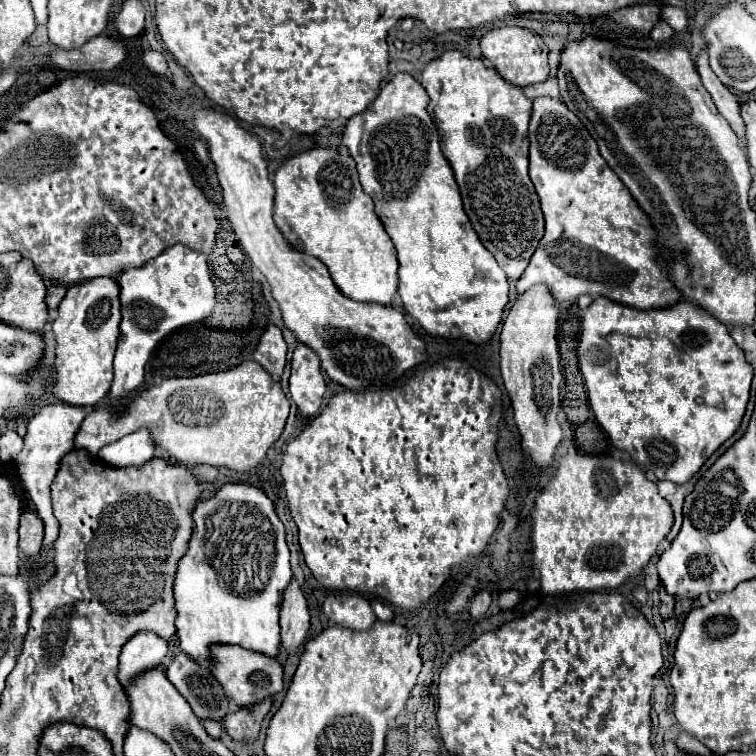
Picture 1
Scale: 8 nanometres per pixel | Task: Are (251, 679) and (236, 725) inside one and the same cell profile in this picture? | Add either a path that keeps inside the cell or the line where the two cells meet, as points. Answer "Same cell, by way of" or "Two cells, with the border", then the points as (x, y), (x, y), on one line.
Two cells, with the border (237, 708), (246, 708), (246, 710), (250, 710), (254, 706), (258, 706), (264, 701), (271, 701)

